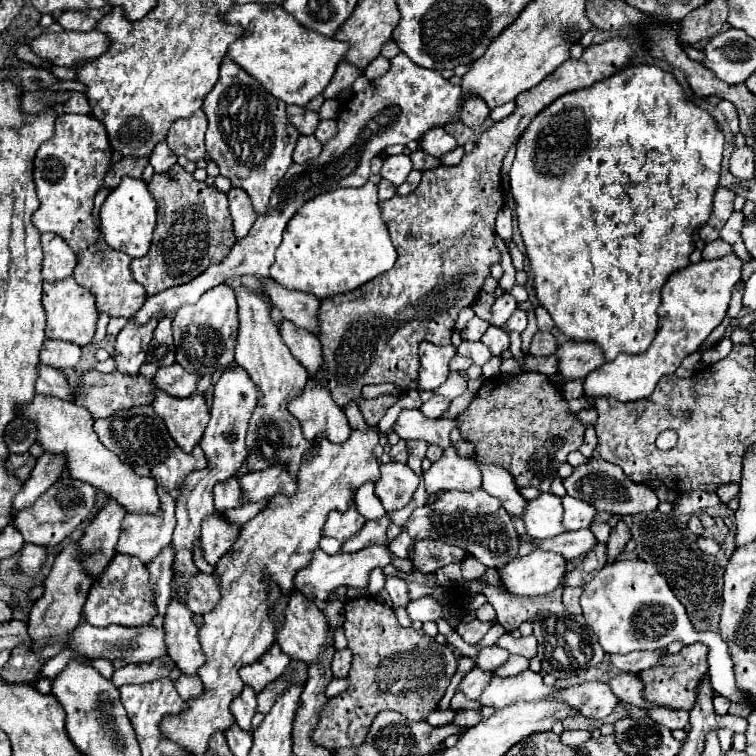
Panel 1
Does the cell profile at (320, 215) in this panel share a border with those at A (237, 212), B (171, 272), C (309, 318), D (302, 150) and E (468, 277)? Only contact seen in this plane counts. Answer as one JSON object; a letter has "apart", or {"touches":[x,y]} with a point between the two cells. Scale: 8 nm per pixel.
{"A":"apart","B":"apart","C":{"touches":[294,289]},"D":"apart","E":{"touches":[381,272]}}

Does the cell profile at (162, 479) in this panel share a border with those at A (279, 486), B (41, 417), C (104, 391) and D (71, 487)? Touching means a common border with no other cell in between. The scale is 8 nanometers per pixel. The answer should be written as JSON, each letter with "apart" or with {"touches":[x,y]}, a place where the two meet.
{"A":"apart","B":{"touches":[119,458]},"C":{"touches":[123,410]},"D":"apart"}

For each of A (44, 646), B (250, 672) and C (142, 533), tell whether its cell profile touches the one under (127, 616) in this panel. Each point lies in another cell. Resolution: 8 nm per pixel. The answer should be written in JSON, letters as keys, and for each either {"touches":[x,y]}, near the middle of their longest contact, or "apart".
{"A":{"touches":[86,600]},"B":"apart","C":{"touches":[134,556]}}

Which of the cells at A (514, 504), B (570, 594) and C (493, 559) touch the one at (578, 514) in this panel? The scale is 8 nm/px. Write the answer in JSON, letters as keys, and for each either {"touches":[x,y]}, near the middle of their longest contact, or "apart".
{"A":"apart","B":"apart","C":"apart"}

